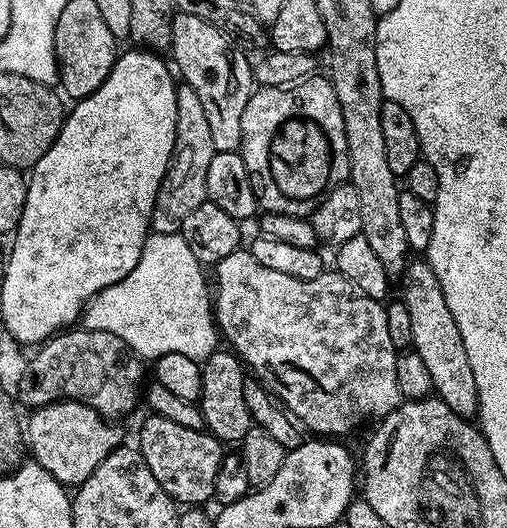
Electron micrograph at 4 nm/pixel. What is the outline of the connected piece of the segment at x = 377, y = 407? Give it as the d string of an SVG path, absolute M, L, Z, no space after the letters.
M247 248L234 250L229 256L225 256L225 260L221 260L214 267L213 273L219 277L219 291L216 289L213 294L213 313L222 337L232 342L230 345L234 353L238 354L250 369L251 366L255 369L252 370L254 377L260 379L308 431L316 430L319 433L316 435L319 436L347 434L370 418L375 418L374 420L388 418L399 407L401 395L397 388L395 359L397 351L393 340L389 340L389 320L384 303L380 299L365 296L361 288L354 286L344 274L338 272L325 272L313 280L297 280L297 276L285 276L285 272L273 272L273 268L265 268L265 264L261 264L261 260L257 260L257 256L253 256Z

